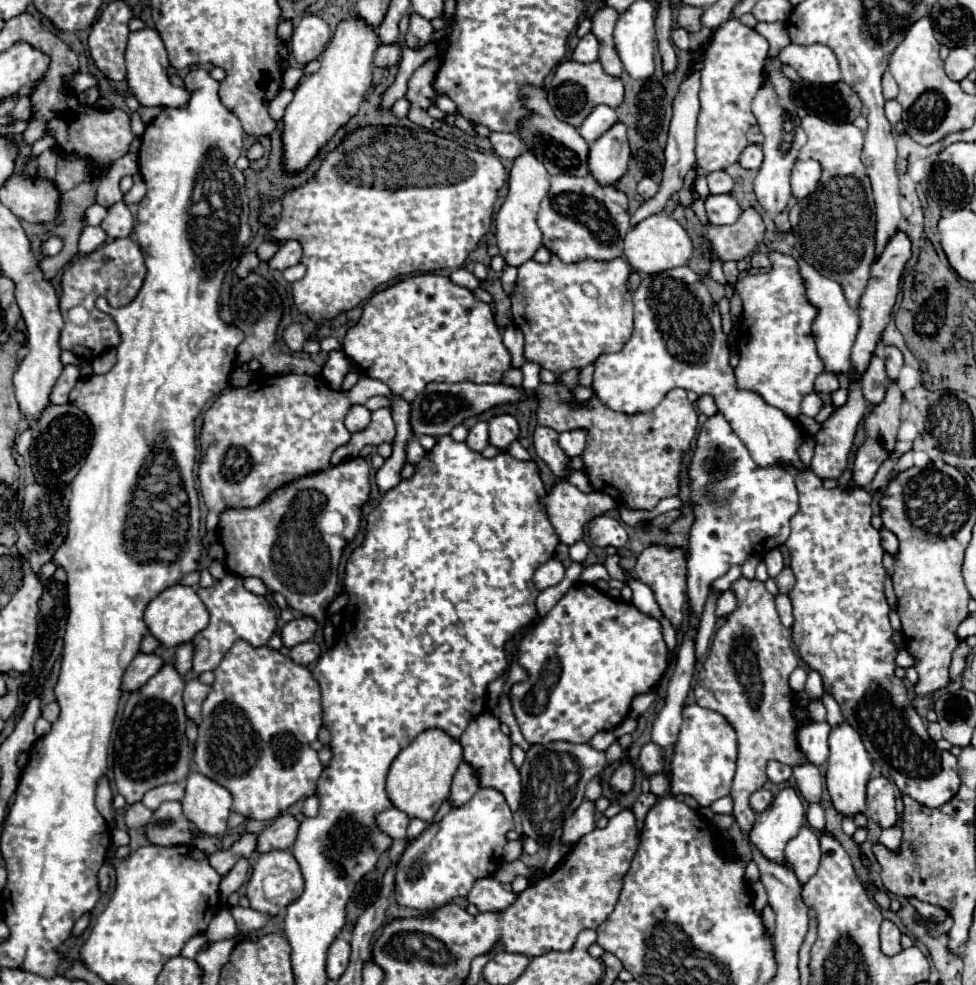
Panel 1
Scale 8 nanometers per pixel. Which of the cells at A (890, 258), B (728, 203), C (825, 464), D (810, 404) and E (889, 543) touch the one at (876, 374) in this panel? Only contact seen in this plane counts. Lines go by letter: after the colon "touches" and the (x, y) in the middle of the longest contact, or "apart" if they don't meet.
A: touches (867, 365)
B: apart
C: touches (862, 390)
D: apart
E: apart

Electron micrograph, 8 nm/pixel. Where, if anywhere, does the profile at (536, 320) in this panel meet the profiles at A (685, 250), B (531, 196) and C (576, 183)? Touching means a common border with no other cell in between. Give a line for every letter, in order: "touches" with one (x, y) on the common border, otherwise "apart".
A: touches (628, 262)
B: touches (525, 261)
C: touches (585, 260)

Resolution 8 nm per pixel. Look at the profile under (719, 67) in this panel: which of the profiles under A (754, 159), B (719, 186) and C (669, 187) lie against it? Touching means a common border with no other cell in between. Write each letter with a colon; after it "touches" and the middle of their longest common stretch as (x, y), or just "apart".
A: touches (740, 152)
B: touches (716, 169)
C: touches (699, 107)

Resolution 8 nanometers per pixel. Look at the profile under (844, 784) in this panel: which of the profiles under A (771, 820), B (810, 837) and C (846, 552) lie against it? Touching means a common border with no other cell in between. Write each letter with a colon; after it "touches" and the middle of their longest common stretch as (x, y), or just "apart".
A: apart
B: apart
C: touches (861, 740)

